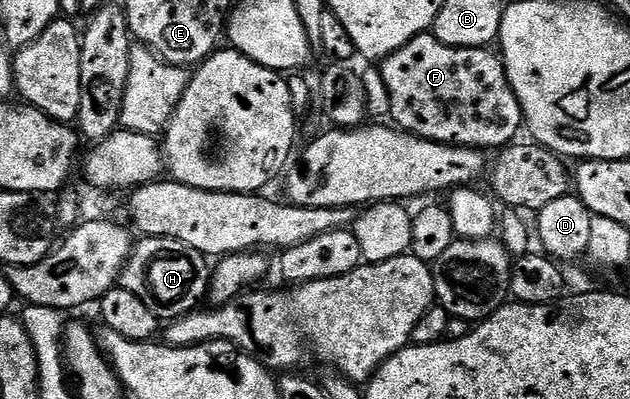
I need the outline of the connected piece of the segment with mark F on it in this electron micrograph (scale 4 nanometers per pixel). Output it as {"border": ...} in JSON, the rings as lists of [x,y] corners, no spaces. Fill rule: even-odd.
{"border":[[[433,33],[412,37],[412,41],[408,41],[408,45],[396,49],[396,53],[392,53],[388,58],[381,60],[380,63],[380,70],[384,84],[386,84],[388,89],[388,97],[390,98],[389,118],[391,120],[395,119],[393,122],[401,130],[412,135],[418,135],[421,139],[430,139],[433,143],[448,143],[455,147],[477,147],[479,149],[487,149],[486,147],[502,149],[507,145],[513,144],[519,138],[518,130],[521,132],[524,127],[520,101],[508,81],[501,58],[495,52],[493,55],[492,52],[493,50],[484,47],[453,47],[452,45],[444,45]]]}

